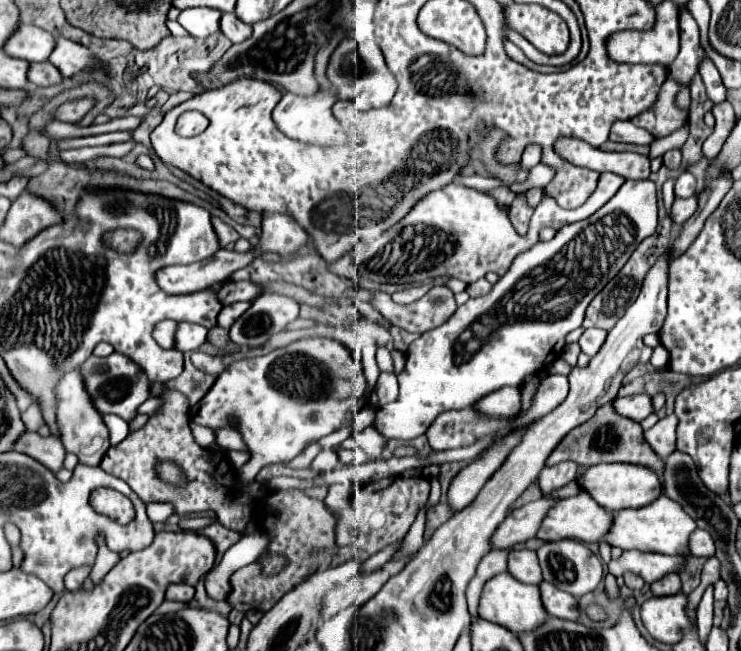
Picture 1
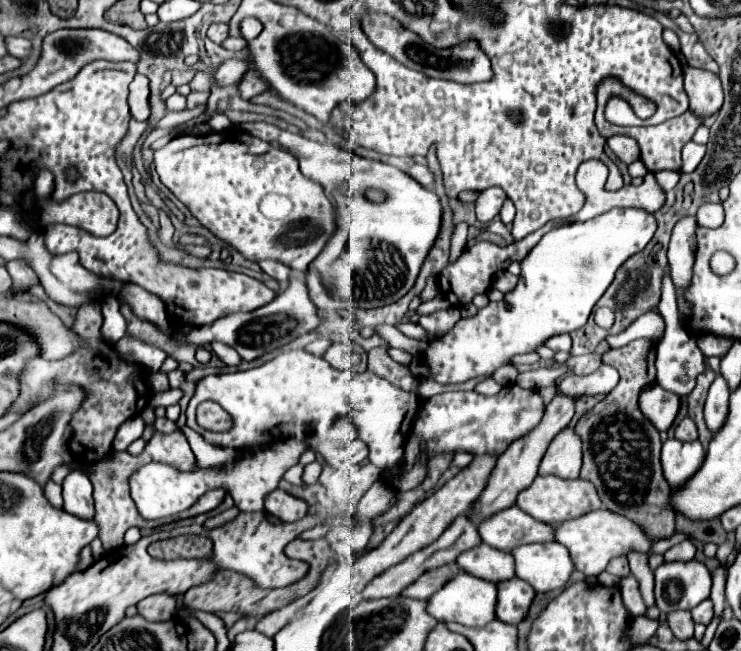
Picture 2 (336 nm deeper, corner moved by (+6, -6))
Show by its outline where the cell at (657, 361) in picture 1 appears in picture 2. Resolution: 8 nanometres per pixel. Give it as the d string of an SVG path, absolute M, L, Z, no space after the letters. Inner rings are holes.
M666 268L664 276L662 276L662 298L658 304L658 312L662 314L662 318L666 322L666 334L664 334L664 340L656 348L658 350L658 354L656 354L656 370L658 370L656 382L668 392L674 392L678 396L688 396L696 384L696 376L700 372L704 372L704 354L696 346L696 340L692 340L692 336L688 336L688 332L684 332L684 326L680 324L676 290L674 290L674 284L670 278L670 268Z

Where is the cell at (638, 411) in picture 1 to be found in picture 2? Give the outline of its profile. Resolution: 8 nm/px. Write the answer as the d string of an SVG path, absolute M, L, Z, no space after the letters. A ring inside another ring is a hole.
M658 384L648 386L640 394L640 410L658 430L668 430L672 426L678 408L680 408L680 396L660 388Z

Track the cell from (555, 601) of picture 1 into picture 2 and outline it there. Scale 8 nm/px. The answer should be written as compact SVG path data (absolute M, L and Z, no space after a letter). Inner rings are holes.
M520 578L500 582L498 606L496 606L498 620L506 624L520 624L528 616L534 596L536 596L534 588Z

